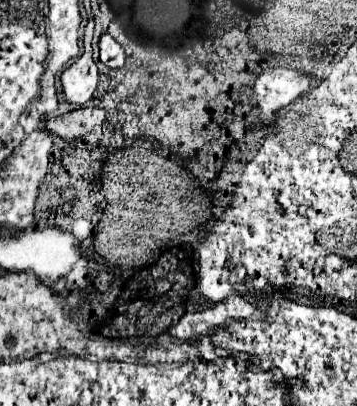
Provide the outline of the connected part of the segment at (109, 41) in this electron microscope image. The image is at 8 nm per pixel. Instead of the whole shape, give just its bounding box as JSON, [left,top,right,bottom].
[99,33,125,69]

